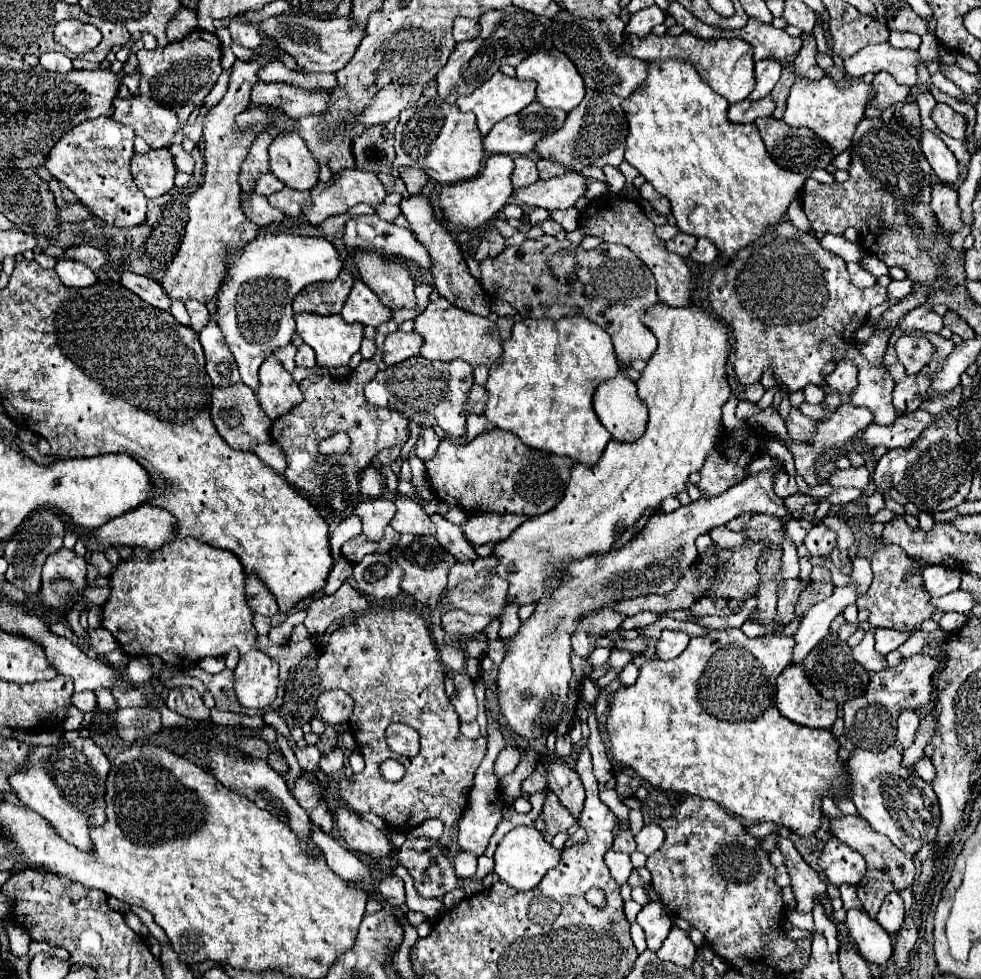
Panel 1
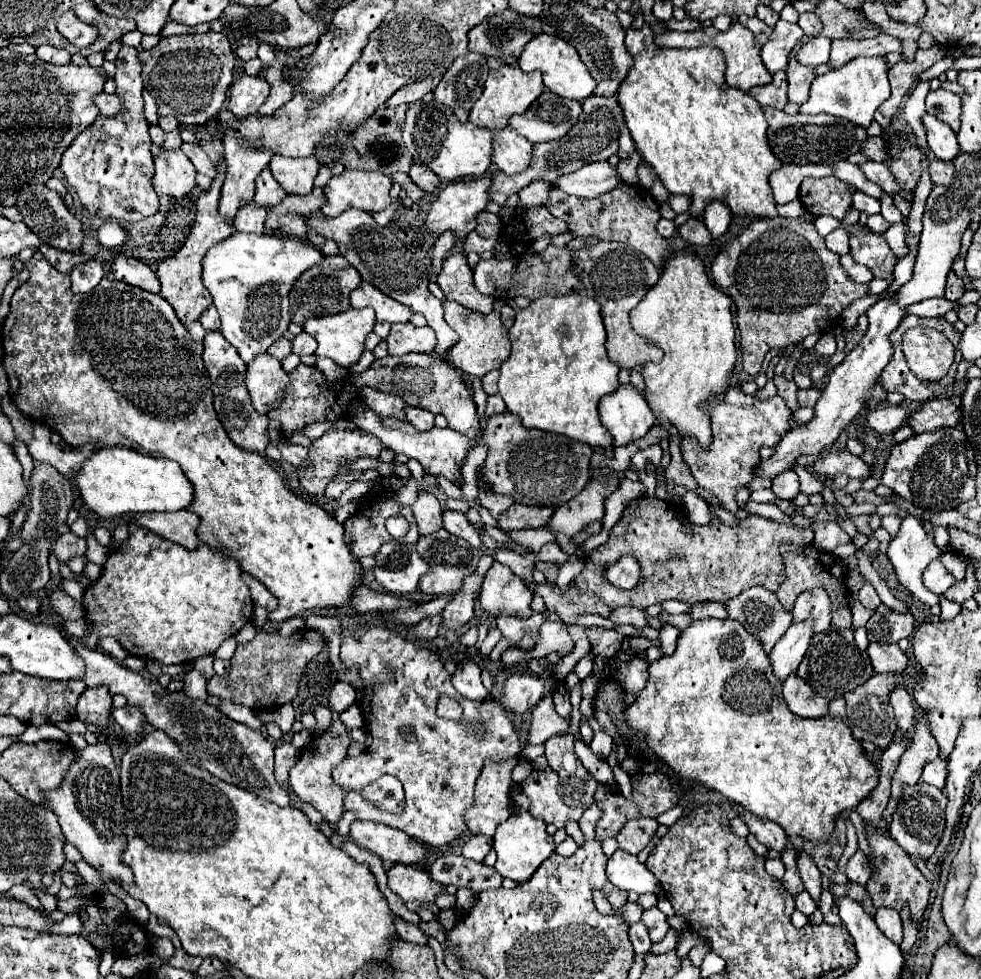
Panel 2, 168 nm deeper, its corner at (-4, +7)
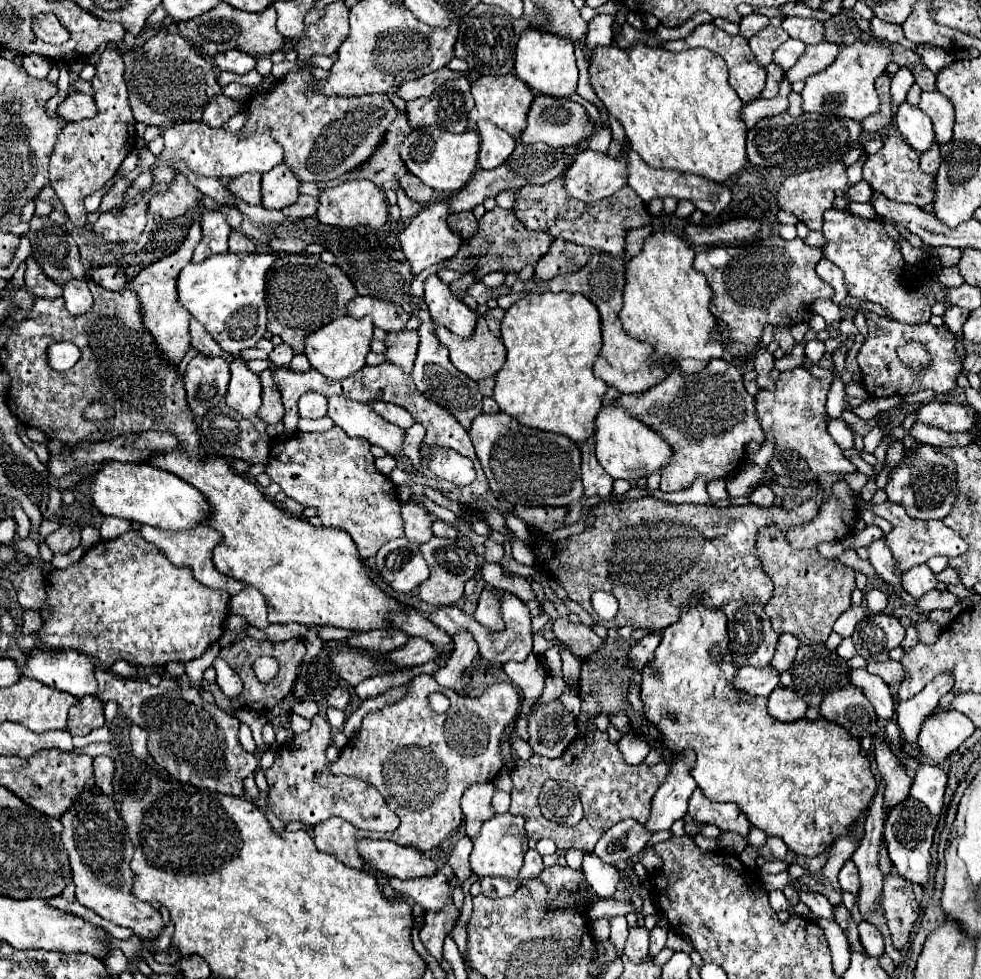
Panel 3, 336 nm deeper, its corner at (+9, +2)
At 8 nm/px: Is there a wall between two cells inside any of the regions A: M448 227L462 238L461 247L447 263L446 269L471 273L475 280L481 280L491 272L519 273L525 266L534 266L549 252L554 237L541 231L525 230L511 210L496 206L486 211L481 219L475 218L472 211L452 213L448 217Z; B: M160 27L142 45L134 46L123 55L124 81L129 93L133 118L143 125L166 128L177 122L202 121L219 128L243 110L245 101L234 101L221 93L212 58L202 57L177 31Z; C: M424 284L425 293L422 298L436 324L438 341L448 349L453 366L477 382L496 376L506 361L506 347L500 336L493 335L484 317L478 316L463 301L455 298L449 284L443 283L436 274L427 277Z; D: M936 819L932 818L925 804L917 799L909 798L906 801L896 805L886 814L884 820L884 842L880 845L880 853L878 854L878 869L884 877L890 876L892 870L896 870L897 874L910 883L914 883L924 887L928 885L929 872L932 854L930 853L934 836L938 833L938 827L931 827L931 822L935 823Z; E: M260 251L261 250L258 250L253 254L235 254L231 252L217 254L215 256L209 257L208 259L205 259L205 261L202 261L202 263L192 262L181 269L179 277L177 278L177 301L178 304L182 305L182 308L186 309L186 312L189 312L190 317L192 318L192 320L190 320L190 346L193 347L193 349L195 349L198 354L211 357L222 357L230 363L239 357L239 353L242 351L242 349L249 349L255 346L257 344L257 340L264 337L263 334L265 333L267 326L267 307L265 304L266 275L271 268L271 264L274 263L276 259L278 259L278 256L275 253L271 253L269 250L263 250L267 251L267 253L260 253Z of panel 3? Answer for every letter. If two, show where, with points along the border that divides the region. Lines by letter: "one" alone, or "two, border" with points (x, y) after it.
A: two, border (478, 220), (476, 231), (468, 238), (462, 239)
B: two, border (220, 94), (216, 94), (206, 104), (202, 111), (202, 120)
C: two, border (478, 316), (475, 328), (467, 338), (453, 333), (441, 324), (436, 325)
D: two, border (884, 841), (888, 857), (894, 869)
E: two, border (192, 319), (195, 319), (222, 348), (237, 356)

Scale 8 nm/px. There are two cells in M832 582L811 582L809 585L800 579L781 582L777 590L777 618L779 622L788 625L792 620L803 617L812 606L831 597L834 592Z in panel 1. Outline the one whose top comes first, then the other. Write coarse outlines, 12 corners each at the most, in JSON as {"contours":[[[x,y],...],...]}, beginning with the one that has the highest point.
{"contours":[[[800,579],[778,586],[777,618],[788,625],[806,586]],[[811,582],[800,593],[794,609],[803,617],[812,606],[831,597],[832,582]]]}

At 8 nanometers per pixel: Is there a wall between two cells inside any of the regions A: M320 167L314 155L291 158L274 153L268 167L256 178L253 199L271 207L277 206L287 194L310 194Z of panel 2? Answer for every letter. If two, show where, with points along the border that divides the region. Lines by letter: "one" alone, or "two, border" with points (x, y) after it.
A: two, border (268, 166), (277, 183), (287, 193)

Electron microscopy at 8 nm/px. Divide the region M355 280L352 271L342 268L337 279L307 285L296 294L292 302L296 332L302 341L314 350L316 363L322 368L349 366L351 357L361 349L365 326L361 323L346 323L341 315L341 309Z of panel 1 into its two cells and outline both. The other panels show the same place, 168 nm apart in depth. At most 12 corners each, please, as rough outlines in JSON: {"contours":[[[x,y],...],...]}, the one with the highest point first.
{"contours":[[[342,268],[334,281],[307,285],[293,314],[341,314],[354,286]],[[294,314],[318,366],[349,366],[365,326],[341,314]]]}

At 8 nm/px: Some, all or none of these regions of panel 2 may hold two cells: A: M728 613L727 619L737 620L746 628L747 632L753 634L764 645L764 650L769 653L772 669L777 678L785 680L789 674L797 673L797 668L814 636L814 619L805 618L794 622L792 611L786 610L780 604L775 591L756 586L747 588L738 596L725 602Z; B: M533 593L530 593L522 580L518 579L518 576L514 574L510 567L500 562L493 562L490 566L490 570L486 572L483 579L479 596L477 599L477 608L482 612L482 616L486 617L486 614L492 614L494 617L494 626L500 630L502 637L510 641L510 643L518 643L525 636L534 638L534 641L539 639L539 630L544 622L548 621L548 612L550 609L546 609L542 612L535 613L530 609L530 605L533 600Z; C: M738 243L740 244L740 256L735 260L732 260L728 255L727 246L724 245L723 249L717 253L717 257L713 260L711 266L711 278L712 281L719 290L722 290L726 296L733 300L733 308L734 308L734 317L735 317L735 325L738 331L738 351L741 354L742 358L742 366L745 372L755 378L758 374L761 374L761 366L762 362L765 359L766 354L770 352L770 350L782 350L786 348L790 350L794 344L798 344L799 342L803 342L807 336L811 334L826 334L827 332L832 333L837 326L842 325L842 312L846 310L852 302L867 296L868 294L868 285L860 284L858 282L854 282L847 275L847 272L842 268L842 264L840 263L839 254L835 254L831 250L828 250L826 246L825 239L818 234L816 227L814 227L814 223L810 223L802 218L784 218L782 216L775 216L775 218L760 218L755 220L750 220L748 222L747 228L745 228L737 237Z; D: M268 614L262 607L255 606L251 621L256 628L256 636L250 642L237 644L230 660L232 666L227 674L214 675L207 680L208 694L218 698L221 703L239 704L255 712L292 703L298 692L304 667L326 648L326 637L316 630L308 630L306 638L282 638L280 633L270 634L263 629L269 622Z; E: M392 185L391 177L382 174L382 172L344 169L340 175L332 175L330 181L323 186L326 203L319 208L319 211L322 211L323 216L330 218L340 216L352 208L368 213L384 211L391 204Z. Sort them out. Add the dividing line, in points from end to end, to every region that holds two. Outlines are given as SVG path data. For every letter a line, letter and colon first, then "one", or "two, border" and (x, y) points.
A: two, border (794, 622), (785, 630), (770, 652)
B: two, border (533, 612), (525, 617), (509, 614), (493, 616)
C: one
D: one
E: one

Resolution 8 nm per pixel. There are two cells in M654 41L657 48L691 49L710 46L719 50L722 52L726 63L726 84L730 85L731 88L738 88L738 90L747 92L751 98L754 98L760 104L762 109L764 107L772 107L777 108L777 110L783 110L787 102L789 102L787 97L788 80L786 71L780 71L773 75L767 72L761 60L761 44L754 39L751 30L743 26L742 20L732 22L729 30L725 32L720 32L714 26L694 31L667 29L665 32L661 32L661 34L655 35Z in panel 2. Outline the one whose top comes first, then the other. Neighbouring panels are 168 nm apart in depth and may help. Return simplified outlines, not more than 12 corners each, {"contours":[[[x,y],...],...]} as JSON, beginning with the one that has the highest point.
{"contours":[[[742,20],[720,32],[667,29],[657,48],[710,46],[722,52],[726,84],[749,92],[773,75]],[[786,71],[747,94],[760,107],[783,110],[789,102]]]}

